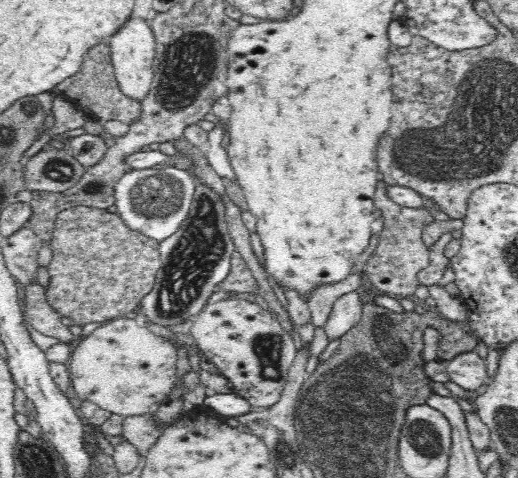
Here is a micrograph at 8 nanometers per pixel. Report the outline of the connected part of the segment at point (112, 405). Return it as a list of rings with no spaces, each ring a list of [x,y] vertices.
[[[115,318],[115,321],[103,323],[91,335],[76,341],[69,361],[70,383],[77,395],[124,418],[157,411],[159,403],[171,393],[177,381],[175,346],[156,334],[135,333],[139,333],[135,319]]]

